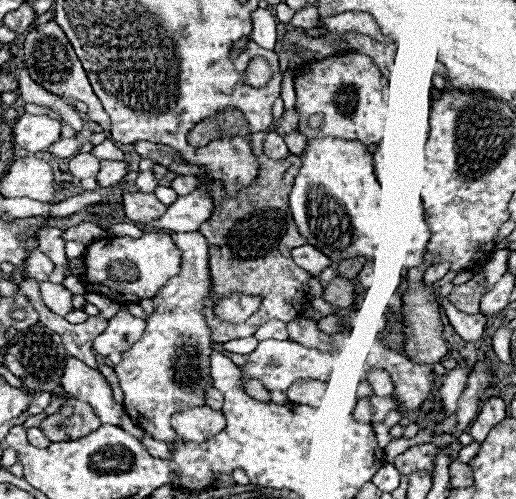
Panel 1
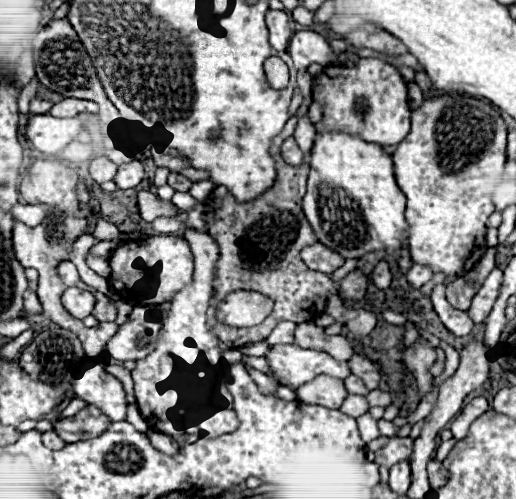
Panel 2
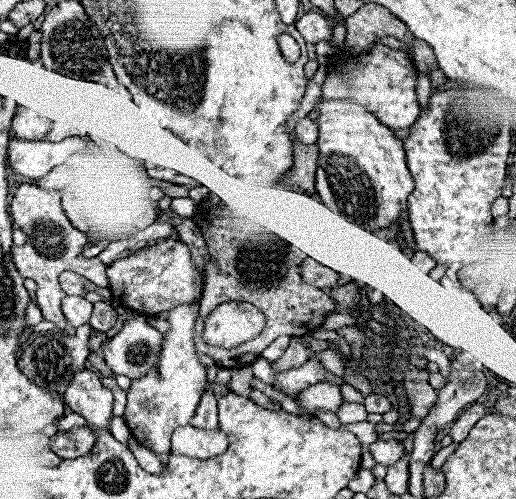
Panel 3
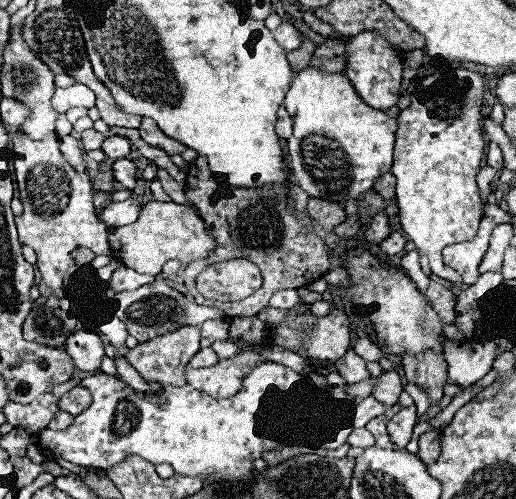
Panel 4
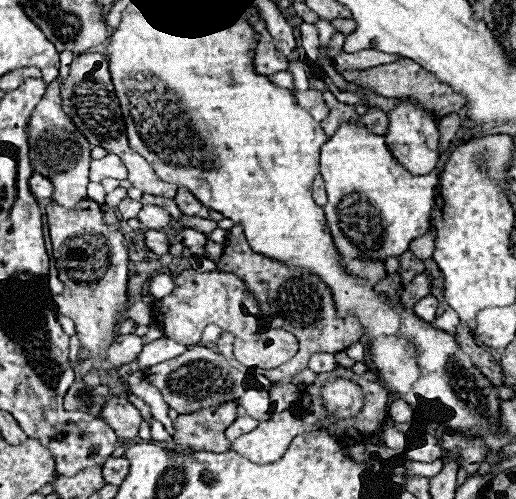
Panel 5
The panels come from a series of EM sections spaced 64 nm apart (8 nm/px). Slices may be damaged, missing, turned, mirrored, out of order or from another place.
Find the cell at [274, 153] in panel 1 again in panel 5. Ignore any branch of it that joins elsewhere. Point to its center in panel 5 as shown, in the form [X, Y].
[320, 196]

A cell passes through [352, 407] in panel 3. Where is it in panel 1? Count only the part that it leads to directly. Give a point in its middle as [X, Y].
[363, 414]

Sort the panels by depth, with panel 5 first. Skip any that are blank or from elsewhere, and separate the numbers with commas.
5, 4, 3, 2, 1

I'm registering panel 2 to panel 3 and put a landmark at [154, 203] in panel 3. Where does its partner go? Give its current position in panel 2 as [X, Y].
[158, 195]

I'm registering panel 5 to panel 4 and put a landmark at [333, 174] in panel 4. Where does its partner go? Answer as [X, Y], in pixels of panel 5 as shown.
[369, 239]

